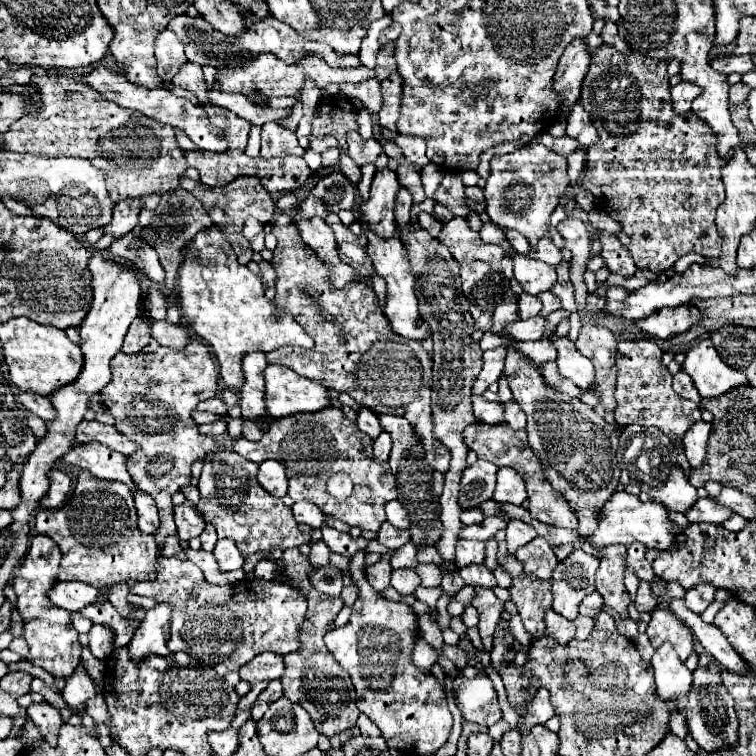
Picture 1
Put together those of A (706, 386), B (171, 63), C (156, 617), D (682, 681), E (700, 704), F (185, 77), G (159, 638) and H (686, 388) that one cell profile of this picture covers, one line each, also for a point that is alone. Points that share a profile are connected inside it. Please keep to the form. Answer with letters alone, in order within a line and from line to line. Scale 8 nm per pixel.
A
B
C G
D
E
F
H

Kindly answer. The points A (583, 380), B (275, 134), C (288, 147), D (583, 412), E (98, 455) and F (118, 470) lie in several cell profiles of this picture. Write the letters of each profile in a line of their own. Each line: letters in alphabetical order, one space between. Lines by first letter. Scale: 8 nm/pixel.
A
B C
D
E F

